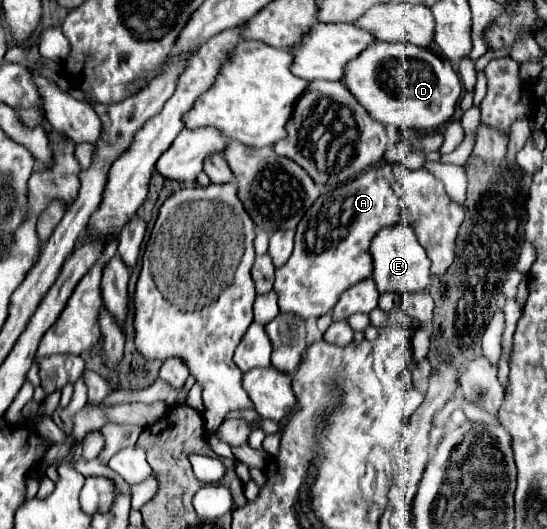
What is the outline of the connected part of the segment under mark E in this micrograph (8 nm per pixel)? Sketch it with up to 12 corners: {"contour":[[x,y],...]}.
{"contour":[[409,225],[371,241],[381,293],[429,289],[429,259]]}

